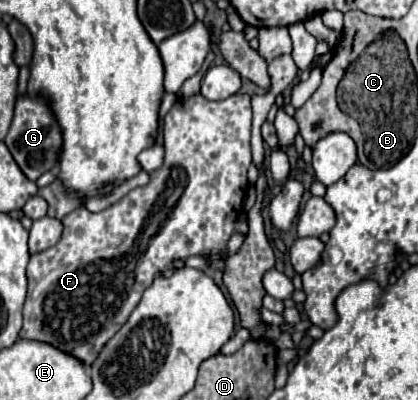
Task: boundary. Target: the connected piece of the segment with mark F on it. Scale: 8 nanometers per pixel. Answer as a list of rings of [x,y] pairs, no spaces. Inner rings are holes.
[[[202,94],[178,98],[172,110],[164,116],[164,164],[150,172],[146,186],[130,190],[118,204],[92,214],[84,206],[62,218],[64,234],[60,242],[44,252],[38,252],[28,262],[28,298],[24,304],[24,326],[20,338],[48,342],[90,366],[100,348],[120,330],[130,312],[142,298],[142,292],[152,284],[156,272],[182,266],[186,256],[222,252],[234,232],[234,222],[242,212],[242,200],[248,186],[251,97],[234,94],[226,100],[206,100]]]

